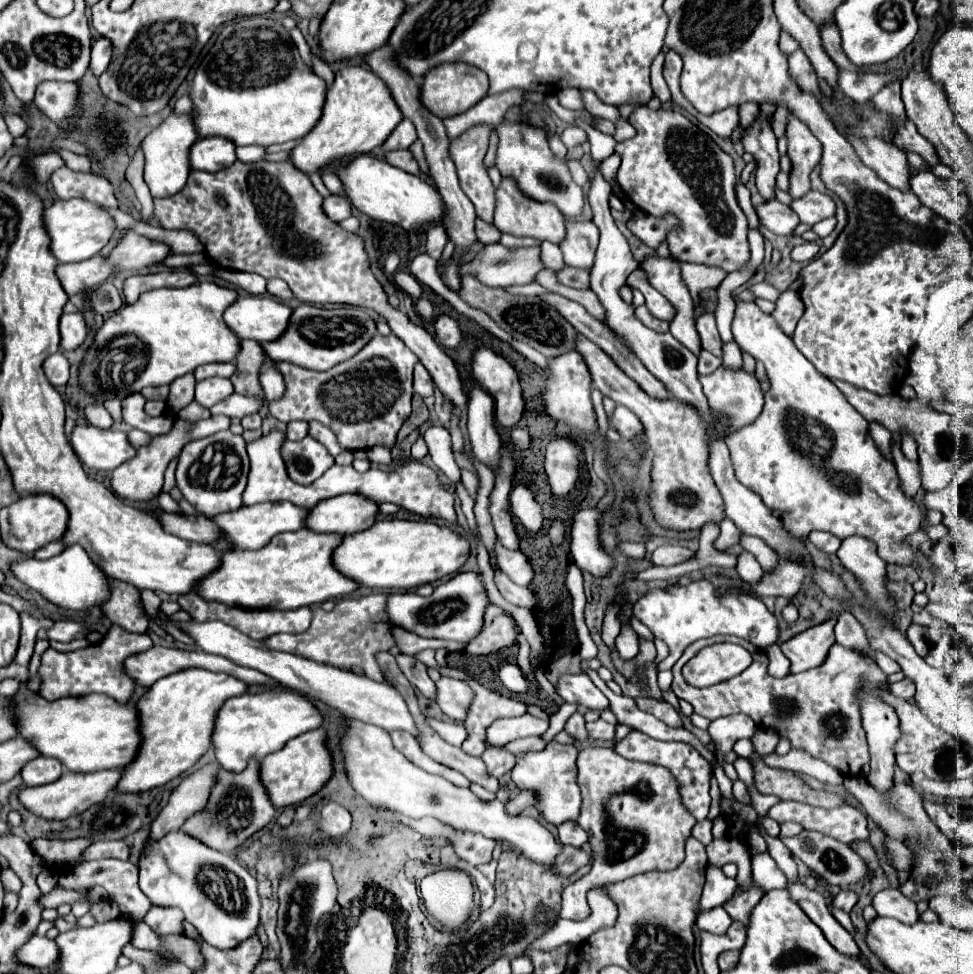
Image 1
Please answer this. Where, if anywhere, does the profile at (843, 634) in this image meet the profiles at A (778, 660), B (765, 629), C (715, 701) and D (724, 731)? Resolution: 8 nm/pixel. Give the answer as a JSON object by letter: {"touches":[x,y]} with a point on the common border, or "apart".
{"A":"apart","B":"apart","C":{"touches":[855,651]},"D":"apart"}

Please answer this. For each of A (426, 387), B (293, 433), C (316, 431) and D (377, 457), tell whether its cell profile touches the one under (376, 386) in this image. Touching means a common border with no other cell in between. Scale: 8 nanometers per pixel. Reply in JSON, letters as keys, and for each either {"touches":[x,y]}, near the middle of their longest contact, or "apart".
{"A":{"touches":[412,377]},"B":{"touches":[298,420]},"C":{"touches":[331,431]},"D":{"touches":[379,445]}}

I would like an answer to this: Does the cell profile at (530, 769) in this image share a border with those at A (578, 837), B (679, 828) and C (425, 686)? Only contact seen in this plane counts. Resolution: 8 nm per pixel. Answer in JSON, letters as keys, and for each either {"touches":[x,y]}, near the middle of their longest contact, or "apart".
{"A":{"touches":[566,821]},"B":{"touches":[578,785]},"C":"apart"}

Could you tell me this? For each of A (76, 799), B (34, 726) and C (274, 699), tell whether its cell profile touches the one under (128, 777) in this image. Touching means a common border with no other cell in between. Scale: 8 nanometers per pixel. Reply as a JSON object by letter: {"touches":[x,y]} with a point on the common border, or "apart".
{"A":{"touches":[118,781]},"B":{"touches":[139,736]},"C":{"touches":[217,712]}}

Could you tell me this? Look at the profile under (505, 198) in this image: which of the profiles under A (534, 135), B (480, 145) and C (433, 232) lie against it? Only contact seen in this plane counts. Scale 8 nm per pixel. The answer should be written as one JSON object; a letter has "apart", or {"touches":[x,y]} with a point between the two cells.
{"A":{"touches":[534,199]},"B":{"touches":[494,204]},"C":"apart"}

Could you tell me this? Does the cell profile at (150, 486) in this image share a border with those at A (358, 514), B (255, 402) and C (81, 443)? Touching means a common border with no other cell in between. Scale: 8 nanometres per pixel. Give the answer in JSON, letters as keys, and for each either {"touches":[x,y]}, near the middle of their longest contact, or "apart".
{"A":"apart","B":{"touches":[221,414]},"C":{"touches":[124,461]}}

